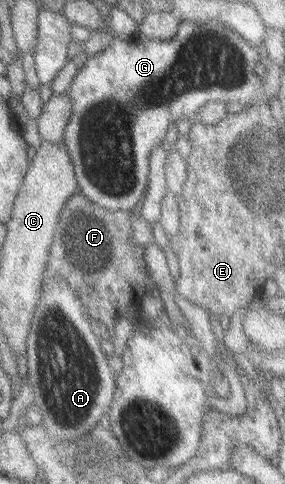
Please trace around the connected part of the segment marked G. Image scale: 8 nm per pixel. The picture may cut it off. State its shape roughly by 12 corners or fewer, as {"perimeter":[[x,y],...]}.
{"perimeter":[[182,19],[74,74],[76,192],[143,199],[150,149],[206,101],[250,103],[257,51]]}

